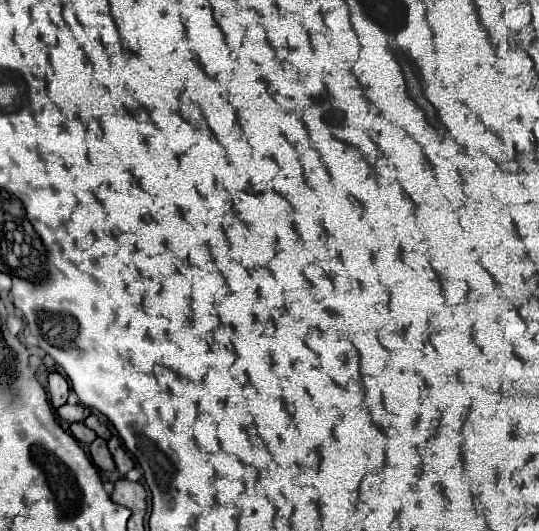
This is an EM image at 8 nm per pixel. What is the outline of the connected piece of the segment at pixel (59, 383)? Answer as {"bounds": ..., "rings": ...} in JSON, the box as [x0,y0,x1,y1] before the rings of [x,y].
{"bounds":[49,371,69,409],"rings":[[[57,371],[49,373],[49,397],[53,407],[55,409],[61,407],[67,401],[67,395],[69,395],[69,383],[65,381],[65,377],[59,375]]]}

